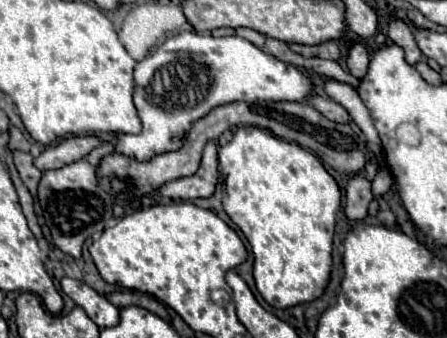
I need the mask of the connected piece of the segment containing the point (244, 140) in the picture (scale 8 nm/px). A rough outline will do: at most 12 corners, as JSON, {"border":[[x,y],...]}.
{"border":[[257,126],[219,148],[222,205],[263,300],[329,282],[341,192]]}

